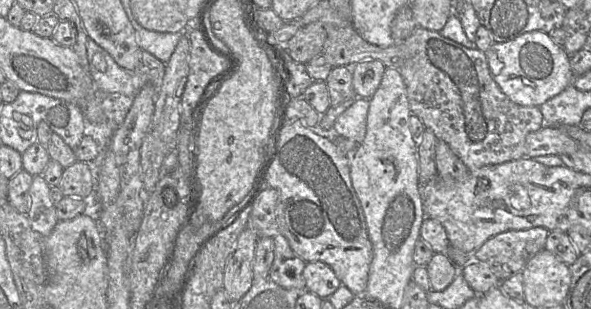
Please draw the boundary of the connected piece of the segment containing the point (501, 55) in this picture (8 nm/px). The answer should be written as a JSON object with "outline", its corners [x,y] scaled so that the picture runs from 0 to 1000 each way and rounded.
{"outline":[[[917,100],[892,104],[853,139],[832,139],[819,172],[841,275],[866,330],[878,340],[912,346],[971,259],[964,181]]]}

